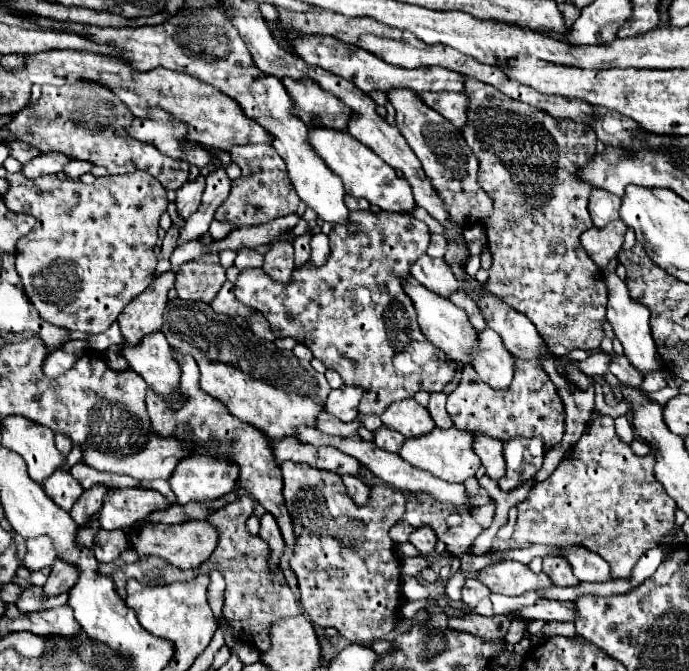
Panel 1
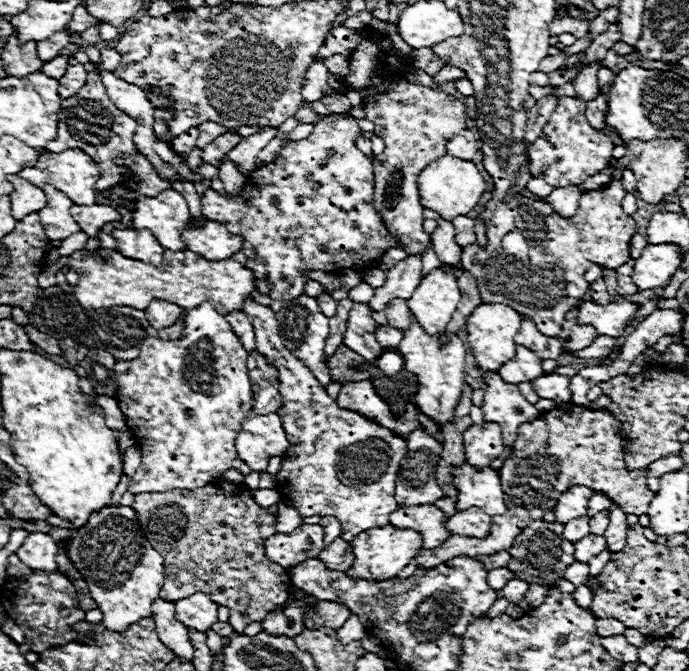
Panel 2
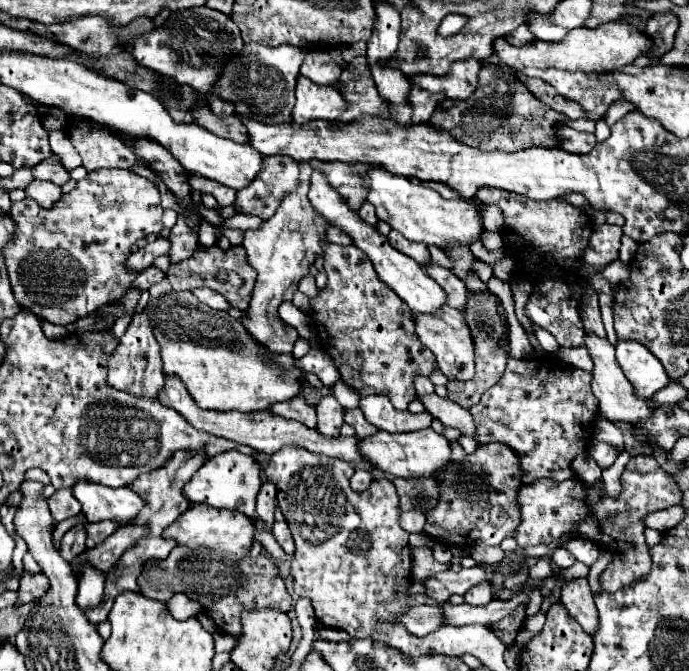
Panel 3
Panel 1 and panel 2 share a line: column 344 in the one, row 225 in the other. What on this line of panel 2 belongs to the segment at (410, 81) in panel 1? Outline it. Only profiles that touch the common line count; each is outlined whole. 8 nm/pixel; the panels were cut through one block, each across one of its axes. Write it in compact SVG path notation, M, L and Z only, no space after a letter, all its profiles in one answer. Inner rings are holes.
M44 186L42 190L48 196L48 204L38 212L38 216L46 230L46 236L50 240L64 240L64 238L72 236L74 232L80 232L80 226L74 222L74 218L70 214L72 200L68 196L64 196L64 192L60 192L52 186Z

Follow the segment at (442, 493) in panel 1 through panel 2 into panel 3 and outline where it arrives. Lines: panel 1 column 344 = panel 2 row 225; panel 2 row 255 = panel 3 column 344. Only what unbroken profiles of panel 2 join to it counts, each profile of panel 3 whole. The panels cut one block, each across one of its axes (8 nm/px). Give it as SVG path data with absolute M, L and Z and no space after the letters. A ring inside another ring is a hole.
M166 376L164 388L158 392L158 400L164 406L174 408L178 414L182 414L186 418L186 422L190 422L196 430L210 432L210 434L226 438L226 440L234 440L238 444L246 444L246 446L256 448L258 452L264 452L264 454L274 454L282 446L300 446L300 448L306 448L306 450L320 454L320 456L332 456L332 458L340 458L344 462L368 464L368 460L360 454L358 436L328 438L328 436L318 434L318 430L314 430L314 428L306 428L304 424L298 424L296 420L284 420L284 416L274 416L272 412L266 412L266 410L264 412L250 412L250 414L202 410L202 408L198 408L198 404L194 404L194 400L190 400L190 394L186 392L186 386L182 384L182 380L178 376Z

